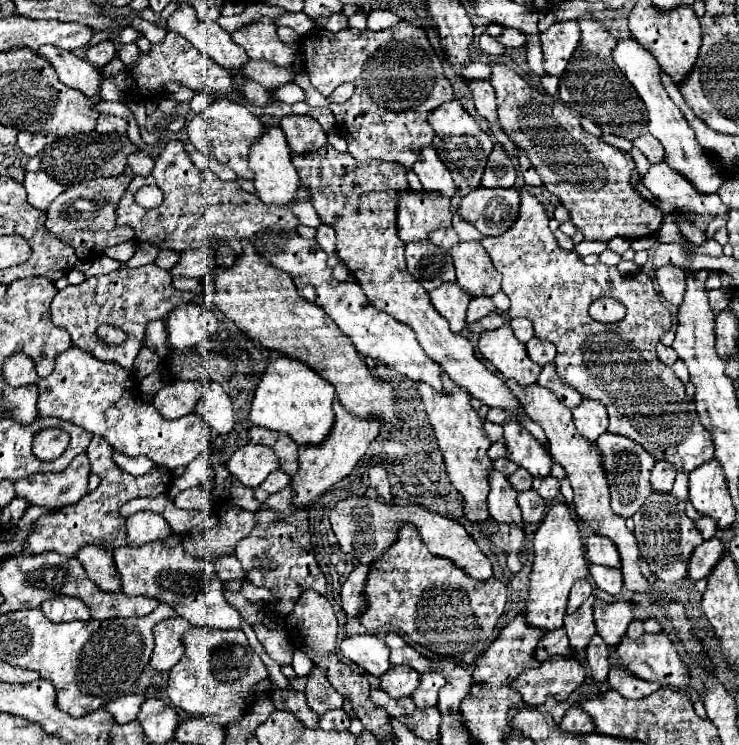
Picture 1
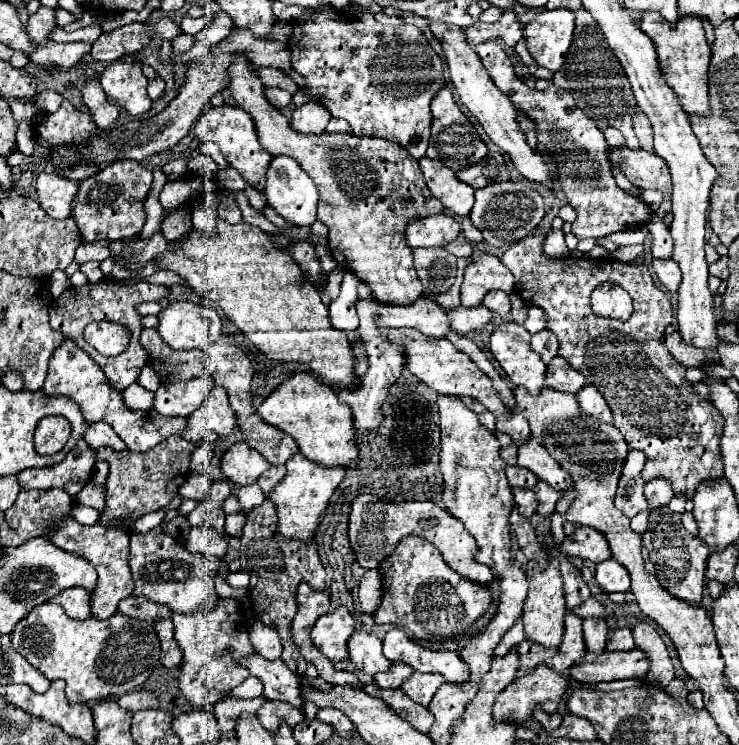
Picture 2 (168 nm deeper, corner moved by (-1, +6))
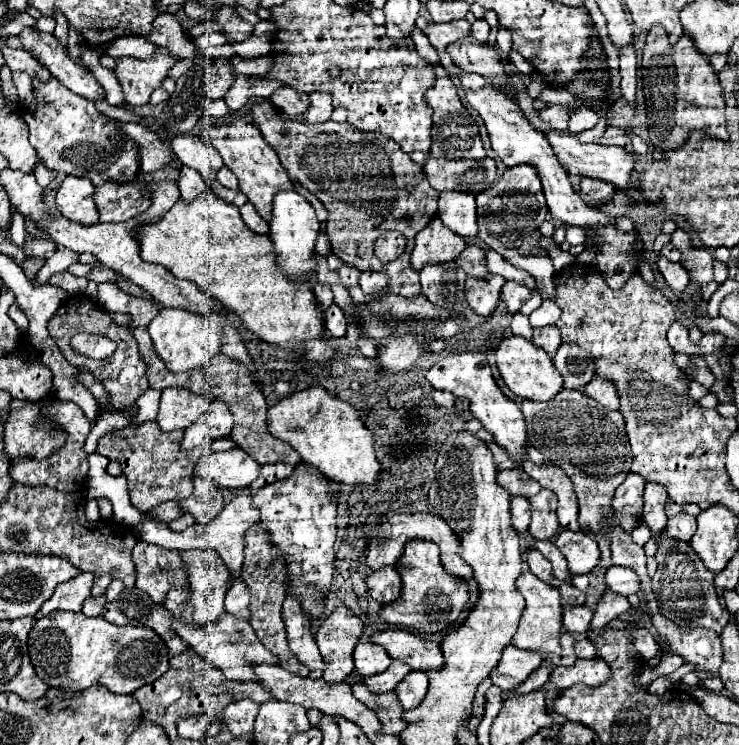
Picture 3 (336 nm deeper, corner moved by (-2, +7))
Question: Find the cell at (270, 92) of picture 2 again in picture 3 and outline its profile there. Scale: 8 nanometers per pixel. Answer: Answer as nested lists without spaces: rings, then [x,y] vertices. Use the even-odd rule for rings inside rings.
[[[279,88],[277,92],[273,92],[271,102],[285,114],[285,116],[301,116],[307,112],[309,108],[309,96],[301,94],[293,88]]]

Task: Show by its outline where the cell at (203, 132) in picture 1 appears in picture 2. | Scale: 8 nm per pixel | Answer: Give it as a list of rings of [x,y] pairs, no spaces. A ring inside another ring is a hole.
[[[218,105],[218,107],[208,107],[194,124],[194,135],[201,143],[204,141],[212,141],[220,147],[222,155],[226,157],[228,165],[234,167],[236,171],[242,173],[242,177],[246,179],[248,185],[264,191],[264,181],[266,181],[266,169],[270,165],[270,159],[272,155],[266,153],[262,149],[262,145],[258,143],[258,135],[256,135],[256,127],[254,127],[254,121],[252,117],[240,109],[238,105]]]

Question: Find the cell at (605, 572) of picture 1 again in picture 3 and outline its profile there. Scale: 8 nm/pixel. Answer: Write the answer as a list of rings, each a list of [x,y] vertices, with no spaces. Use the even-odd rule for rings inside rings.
[[[611,566],[605,574],[605,582],[609,588],[613,588],[617,594],[623,594],[623,596],[631,596],[631,594],[637,594],[641,590],[639,578],[631,568]]]

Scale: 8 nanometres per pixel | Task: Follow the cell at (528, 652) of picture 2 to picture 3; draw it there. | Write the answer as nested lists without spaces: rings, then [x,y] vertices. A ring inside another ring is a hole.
[[[507,646],[499,664],[491,672],[493,686],[501,690],[513,690],[525,682],[525,678],[541,664],[541,656],[533,656],[533,652],[521,652],[519,648]]]

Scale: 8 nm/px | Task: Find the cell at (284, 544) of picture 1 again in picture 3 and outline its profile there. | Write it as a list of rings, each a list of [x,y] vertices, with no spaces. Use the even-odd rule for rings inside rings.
[[[245,532],[245,560],[241,568],[241,580],[249,588],[251,600],[249,600],[249,624],[259,636],[261,644],[277,658],[277,664],[281,668],[287,668],[289,672],[295,672],[299,676],[309,676],[309,670],[289,652],[287,646],[287,634],[285,634],[285,624],[281,620],[281,604],[285,600],[285,592],[281,592],[281,584],[285,582],[285,560],[277,556],[277,548],[269,544],[269,534],[267,532],[257,532],[247,536]]]

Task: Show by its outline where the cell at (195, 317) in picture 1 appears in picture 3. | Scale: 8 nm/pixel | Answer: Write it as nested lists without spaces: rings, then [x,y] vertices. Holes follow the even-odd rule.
[[[163,308],[159,316],[149,324],[149,334],[153,338],[155,352],[165,362],[171,372],[185,372],[209,364],[209,360],[221,348],[221,326],[219,316],[197,316],[179,308]]]

